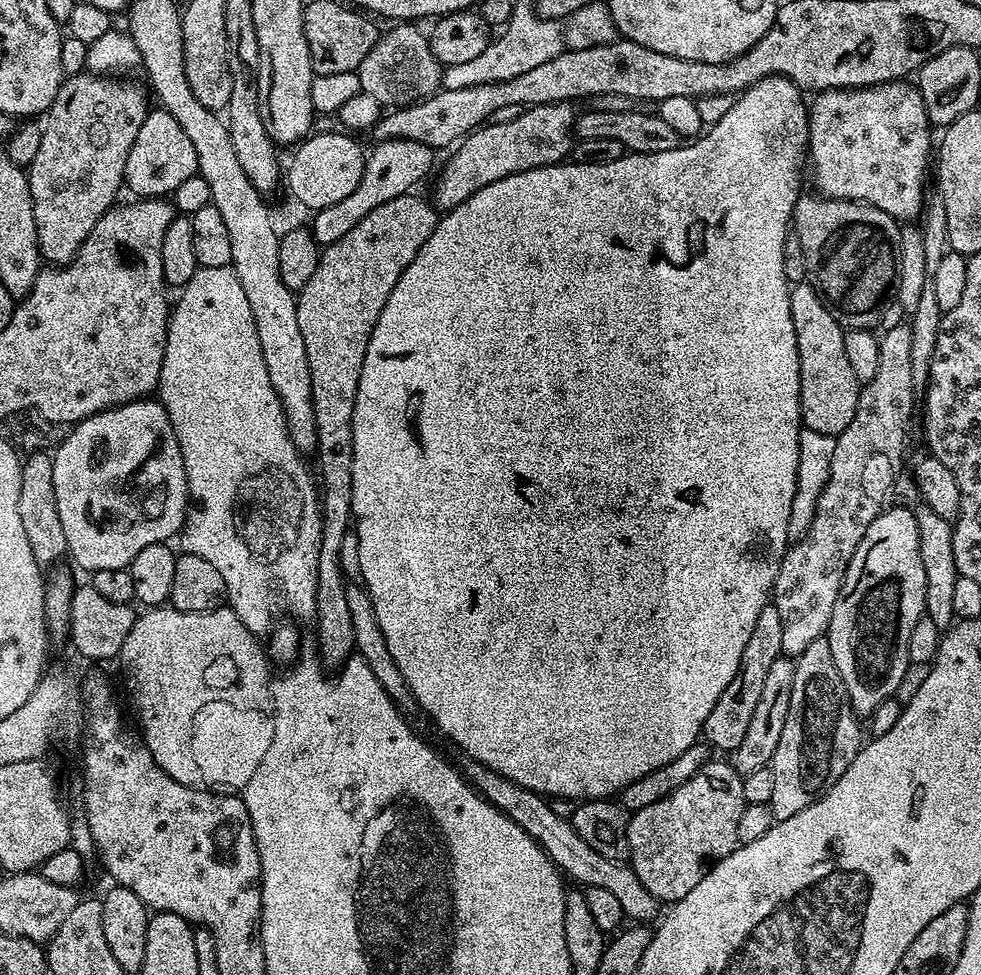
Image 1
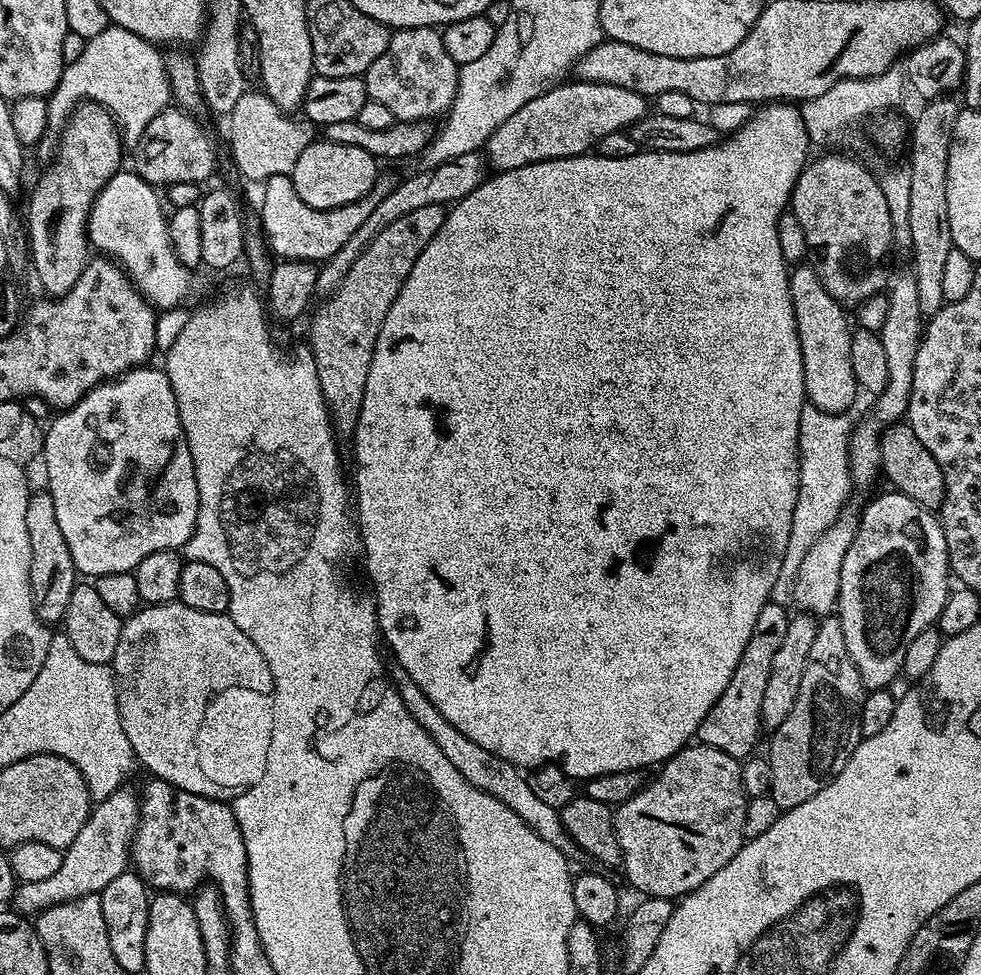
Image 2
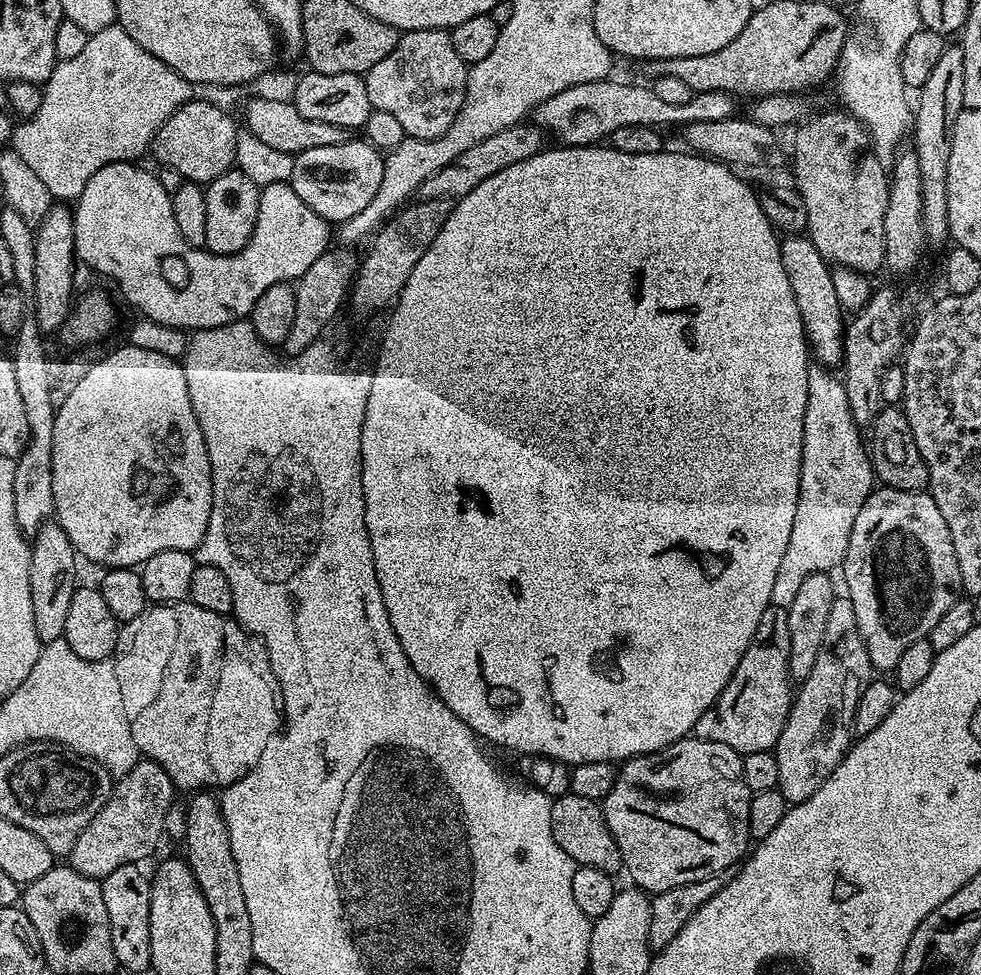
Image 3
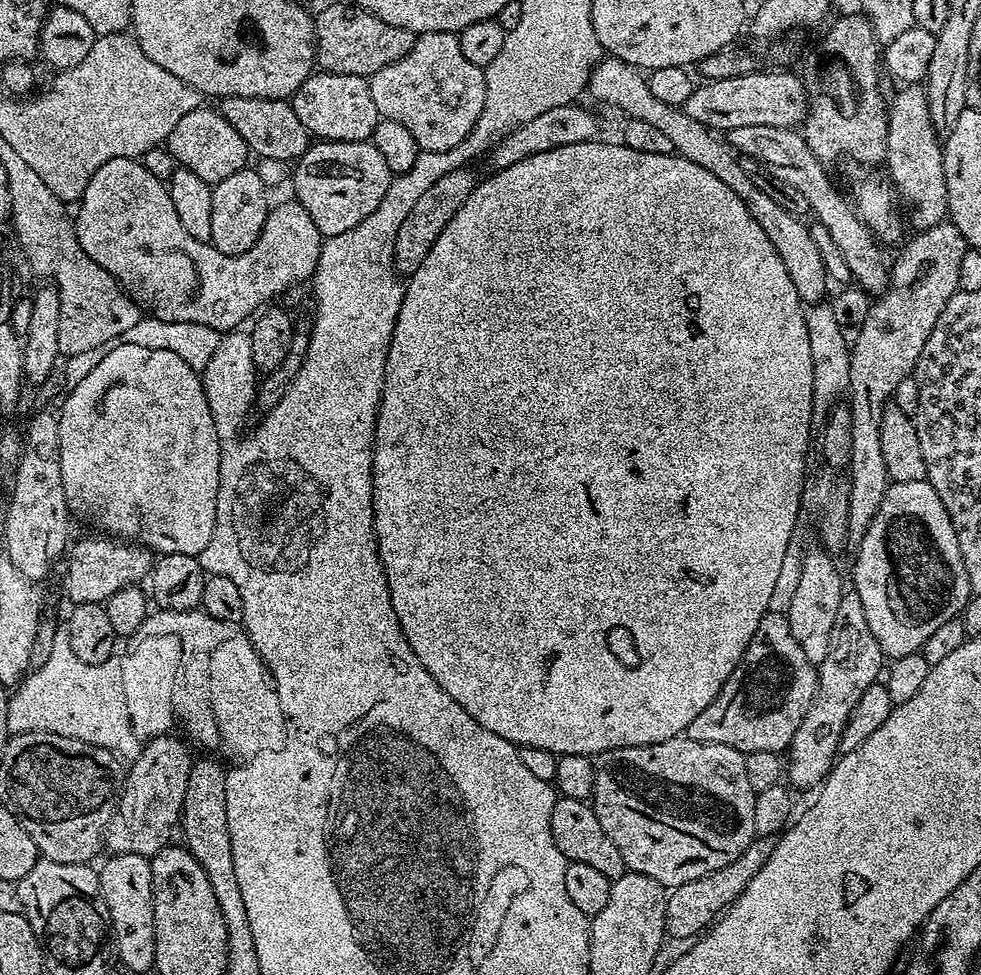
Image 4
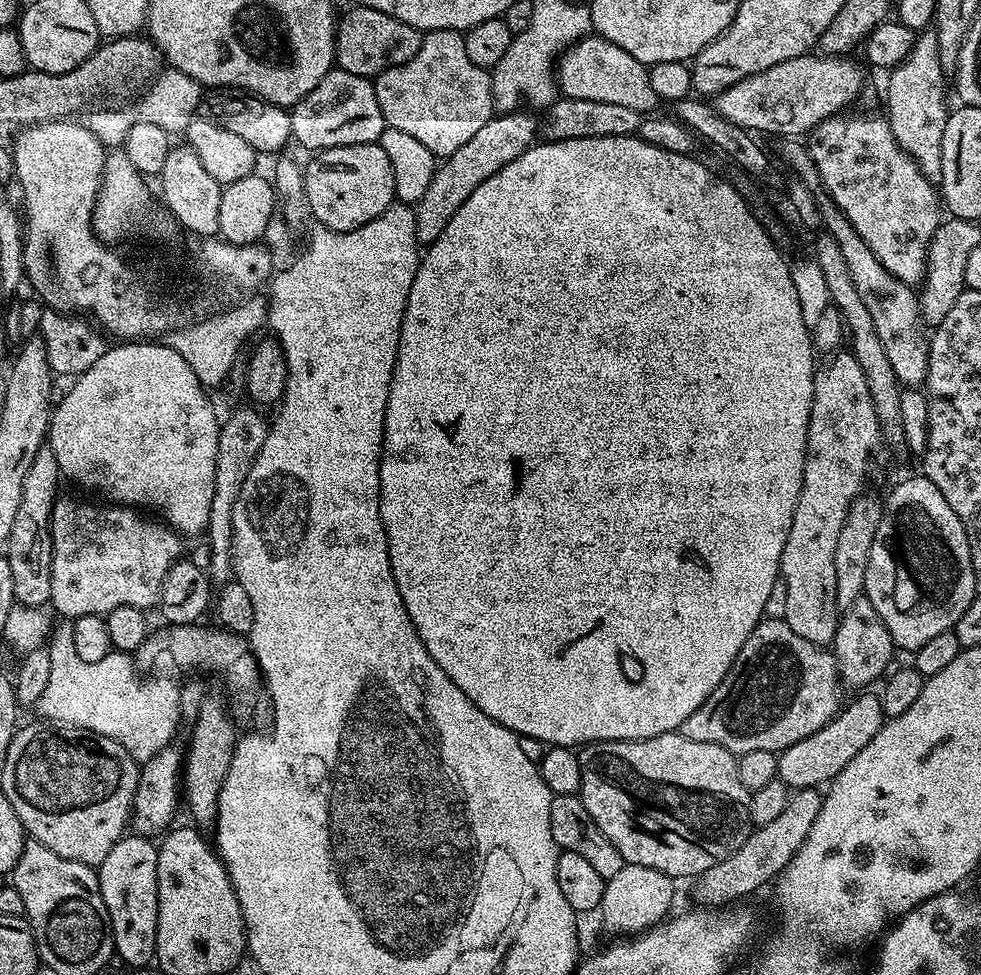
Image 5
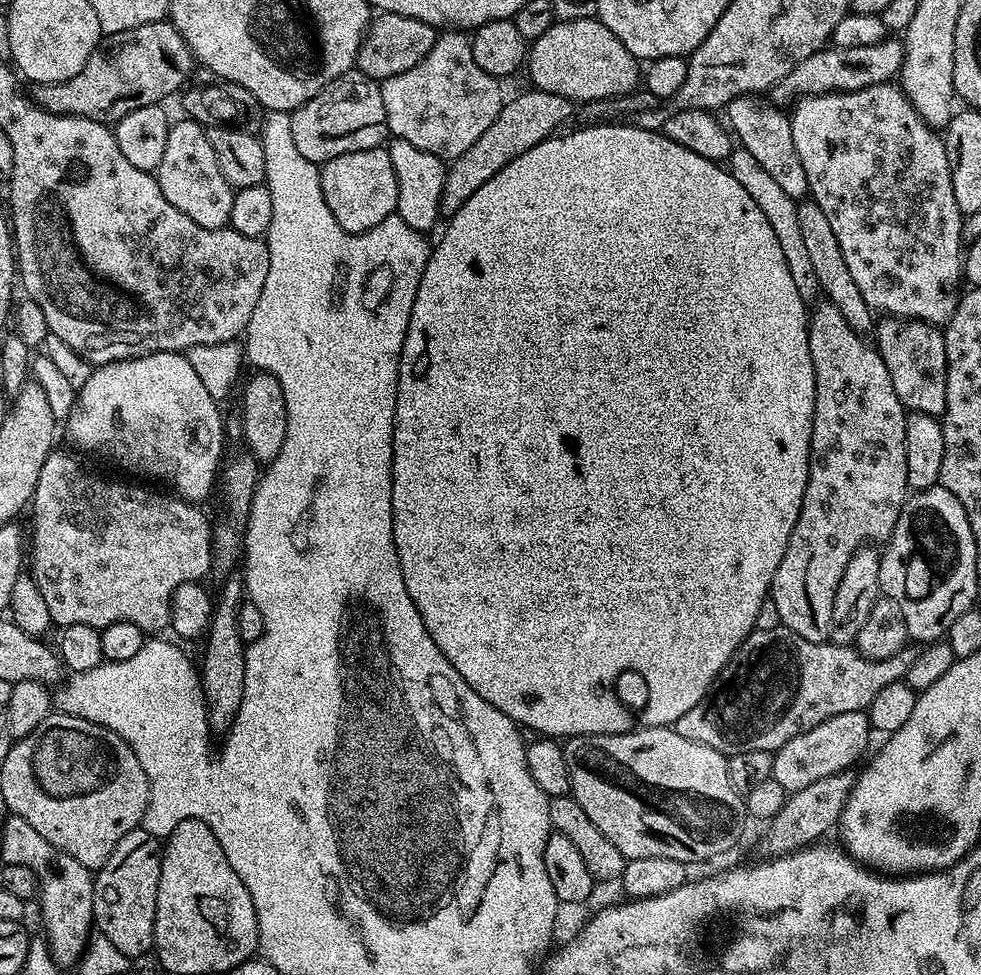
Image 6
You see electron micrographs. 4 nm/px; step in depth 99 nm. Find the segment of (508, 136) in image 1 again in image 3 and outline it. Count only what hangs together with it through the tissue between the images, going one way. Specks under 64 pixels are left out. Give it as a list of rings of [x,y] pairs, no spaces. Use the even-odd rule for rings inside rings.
[[[617,78],[582,82],[554,94],[538,105],[534,113],[534,124],[545,133],[553,132],[564,146],[596,146],[607,141],[621,126],[650,126],[663,129],[663,124],[685,126],[696,122],[715,122],[737,115],[737,101],[731,92],[697,92],[690,102],[673,106],[658,99],[658,94],[647,84],[623,84]]]

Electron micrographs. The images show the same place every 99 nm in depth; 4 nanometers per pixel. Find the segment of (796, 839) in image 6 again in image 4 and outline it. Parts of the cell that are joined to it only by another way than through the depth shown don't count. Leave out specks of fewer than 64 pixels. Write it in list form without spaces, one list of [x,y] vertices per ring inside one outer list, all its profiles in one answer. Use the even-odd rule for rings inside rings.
[[[754,839],[742,854],[738,854],[738,858],[734,858],[734,862],[722,866],[722,870],[714,870],[702,878],[694,878],[694,882],[671,889],[667,893],[667,935],[683,942],[699,937],[729,904],[736,901],[738,894],[750,886],[750,878],[754,878],[754,874],[762,870],[766,858],[770,858],[772,845],[771,839]]]

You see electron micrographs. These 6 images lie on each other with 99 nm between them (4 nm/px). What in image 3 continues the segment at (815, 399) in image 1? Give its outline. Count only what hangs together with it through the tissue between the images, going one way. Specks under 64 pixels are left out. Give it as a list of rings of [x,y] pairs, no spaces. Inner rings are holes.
[[[792,234],[780,240],[780,253],[782,254],[782,266],[786,266],[786,278],[790,278],[790,290],[794,290],[800,317],[804,323],[804,335],[807,336],[810,352],[821,365],[839,365],[844,359],[844,334],[846,331],[846,312],[841,308],[834,283],[831,278],[833,269],[827,260],[818,254],[814,242],[804,234]]]

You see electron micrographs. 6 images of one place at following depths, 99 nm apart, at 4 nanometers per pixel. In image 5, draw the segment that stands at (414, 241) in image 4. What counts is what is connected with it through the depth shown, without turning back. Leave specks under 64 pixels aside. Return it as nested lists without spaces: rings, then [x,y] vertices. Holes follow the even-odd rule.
[[[528,110],[493,115],[492,120],[486,122],[486,126],[482,126],[482,130],[474,134],[474,138],[470,138],[470,142],[458,146],[458,150],[454,150],[454,154],[447,156],[437,167],[426,194],[422,194],[420,201],[414,205],[416,239],[421,245],[427,246],[436,241],[438,234],[446,230],[450,218],[458,214],[458,206],[462,206],[462,202],[466,202],[466,198],[470,198],[470,194],[474,194],[474,190],[478,190],[478,186],[486,182],[486,178],[498,174],[502,166],[514,162],[514,158],[537,143],[538,120],[532,116],[535,115]]]

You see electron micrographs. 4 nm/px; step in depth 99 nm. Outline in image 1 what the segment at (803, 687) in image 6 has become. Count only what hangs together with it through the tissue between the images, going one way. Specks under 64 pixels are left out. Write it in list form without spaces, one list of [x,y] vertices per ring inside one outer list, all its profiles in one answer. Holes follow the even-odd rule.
[[[769,602],[762,606],[758,619],[754,622],[754,631],[746,641],[742,650],[742,662],[738,662],[738,674],[730,681],[730,686],[722,690],[722,698],[714,702],[714,710],[706,717],[703,739],[713,748],[721,748],[721,753],[730,754],[742,742],[746,730],[750,727],[750,718],[758,707],[758,698],[762,695],[762,686],[766,679],[766,673],[775,660],[782,656],[782,617],[779,616],[776,605]]]

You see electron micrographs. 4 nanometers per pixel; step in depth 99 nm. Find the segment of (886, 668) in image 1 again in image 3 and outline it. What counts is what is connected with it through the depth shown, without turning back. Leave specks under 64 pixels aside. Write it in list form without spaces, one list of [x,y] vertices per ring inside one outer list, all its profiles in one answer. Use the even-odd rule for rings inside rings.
[[[883,486],[873,490],[859,510],[853,530],[850,531],[849,549],[846,550],[842,572],[844,572],[844,584],[848,587],[845,588],[846,594],[850,598],[850,602],[854,602],[854,618],[858,620],[858,634],[866,646],[866,654],[870,654],[873,669],[876,670],[880,670],[880,668],[896,669],[898,658],[902,658],[906,646],[910,646],[910,642],[925,639],[934,626],[934,622],[938,622],[938,618],[942,618],[942,614],[946,614],[946,610],[950,610],[950,606],[954,606],[954,602],[961,599],[962,596],[960,575],[958,574],[958,557],[954,554],[954,542],[950,542],[950,526],[946,526],[946,518],[942,518],[942,510],[938,510],[934,498],[927,491],[907,492]]]

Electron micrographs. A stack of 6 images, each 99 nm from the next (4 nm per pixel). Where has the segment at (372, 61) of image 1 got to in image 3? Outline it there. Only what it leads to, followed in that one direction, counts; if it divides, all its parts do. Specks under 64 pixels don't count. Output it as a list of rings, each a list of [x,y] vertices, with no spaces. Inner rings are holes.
[[[427,28],[405,32],[400,41],[382,58],[382,62],[363,73],[366,94],[370,94],[370,102],[375,110],[386,110],[402,125],[405,137],[413,140],[437,140],[454,126],[454,120],[462,110],[468,89],[468,69],[462,58],[458,58],[458,50],[454,50],[451,31],[442,28]]]

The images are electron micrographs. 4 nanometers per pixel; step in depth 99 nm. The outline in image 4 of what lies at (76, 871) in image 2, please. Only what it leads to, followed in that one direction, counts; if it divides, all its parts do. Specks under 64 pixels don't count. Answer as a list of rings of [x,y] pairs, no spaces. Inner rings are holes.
[[[172,735],[151,737],[141,747],[136,759],[127,765],[116,809],[104,830],[102,844],[105,849],[109,848],[109,853],[138,854],[151,858],[158,854],[158,850],[168,847],[173,839],[172,831],[175,833],[180,823],[186,782],[194,756],[188,753],[189,745],[179,735]]]

